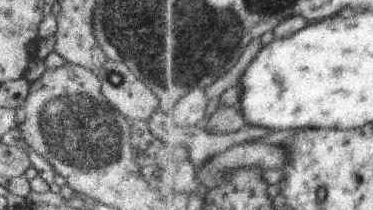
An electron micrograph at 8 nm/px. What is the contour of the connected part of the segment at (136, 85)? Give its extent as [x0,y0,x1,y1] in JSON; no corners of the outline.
[94,60,160,123]

